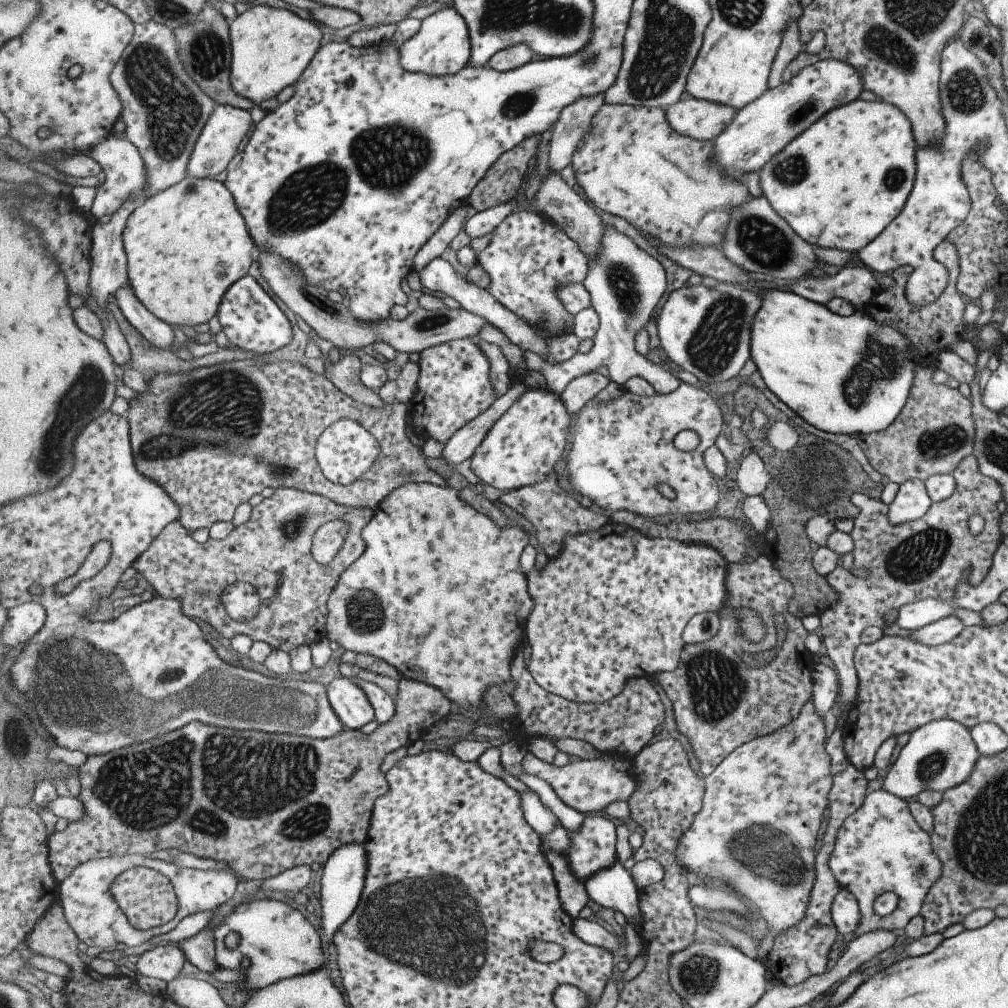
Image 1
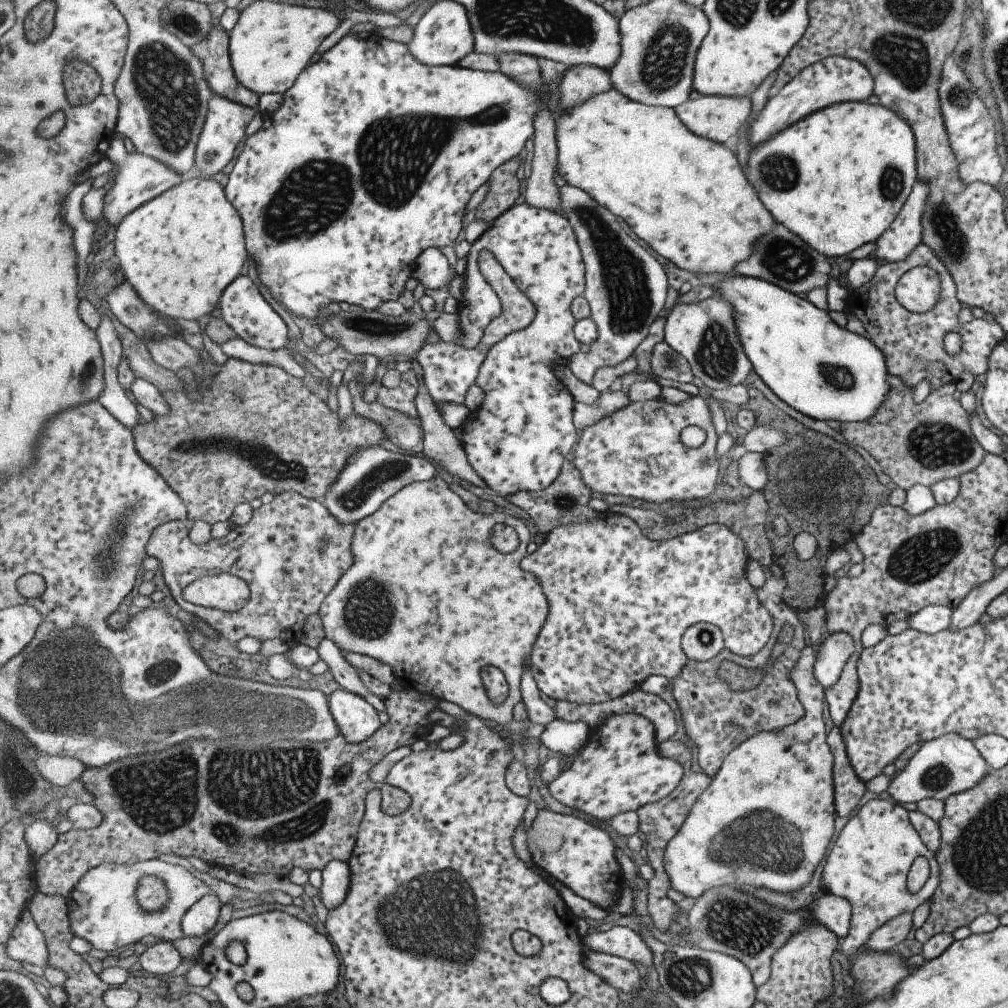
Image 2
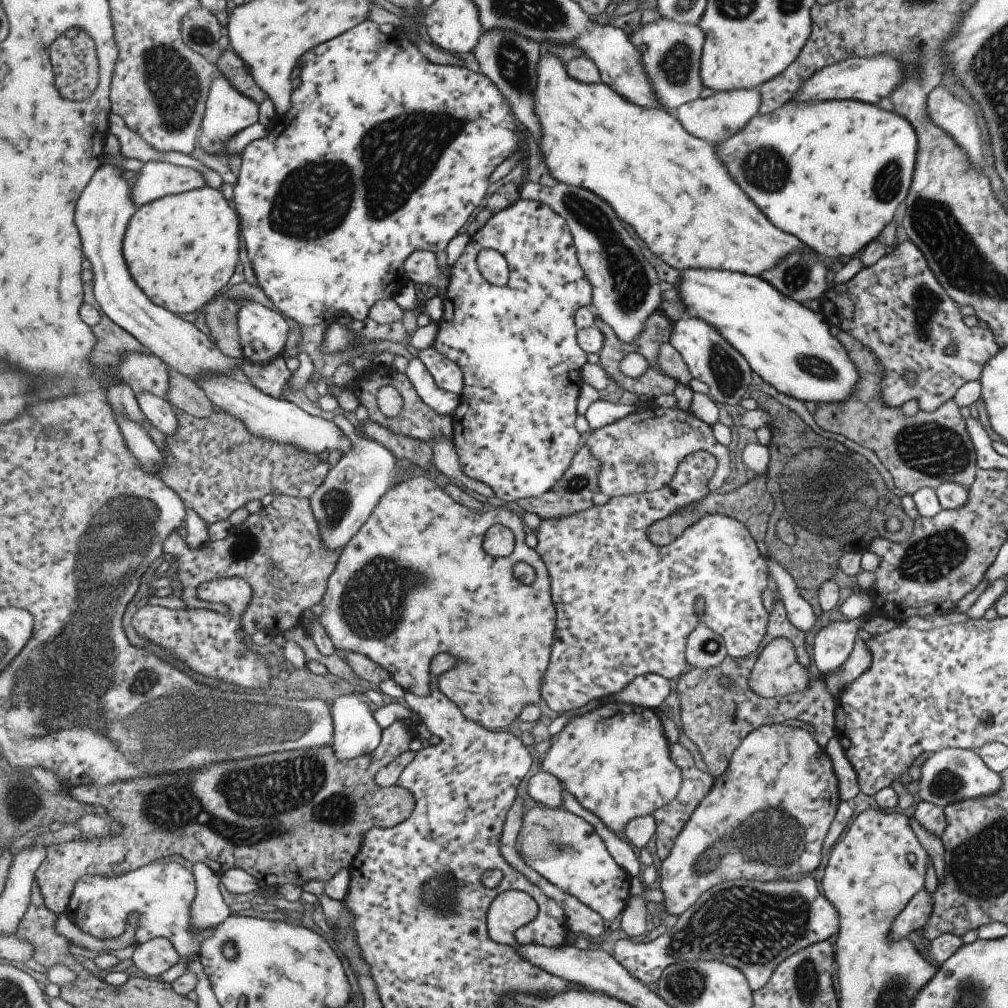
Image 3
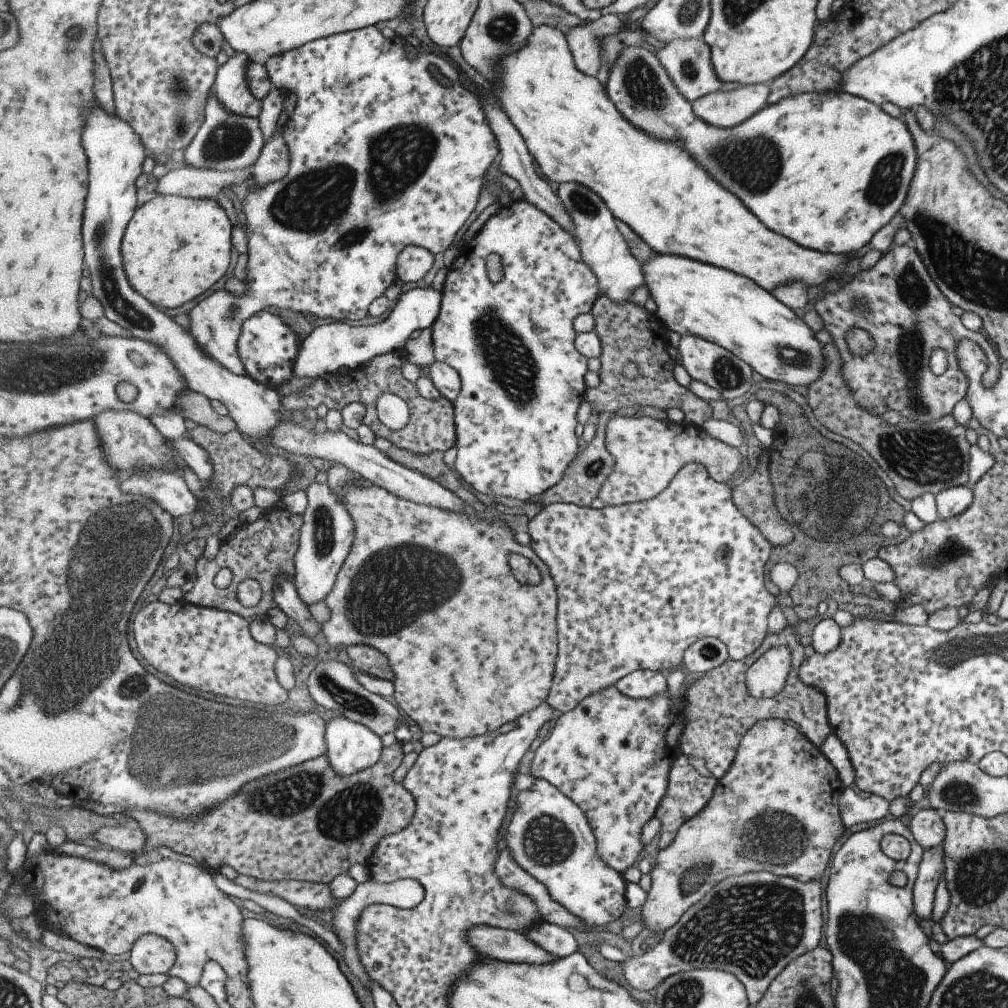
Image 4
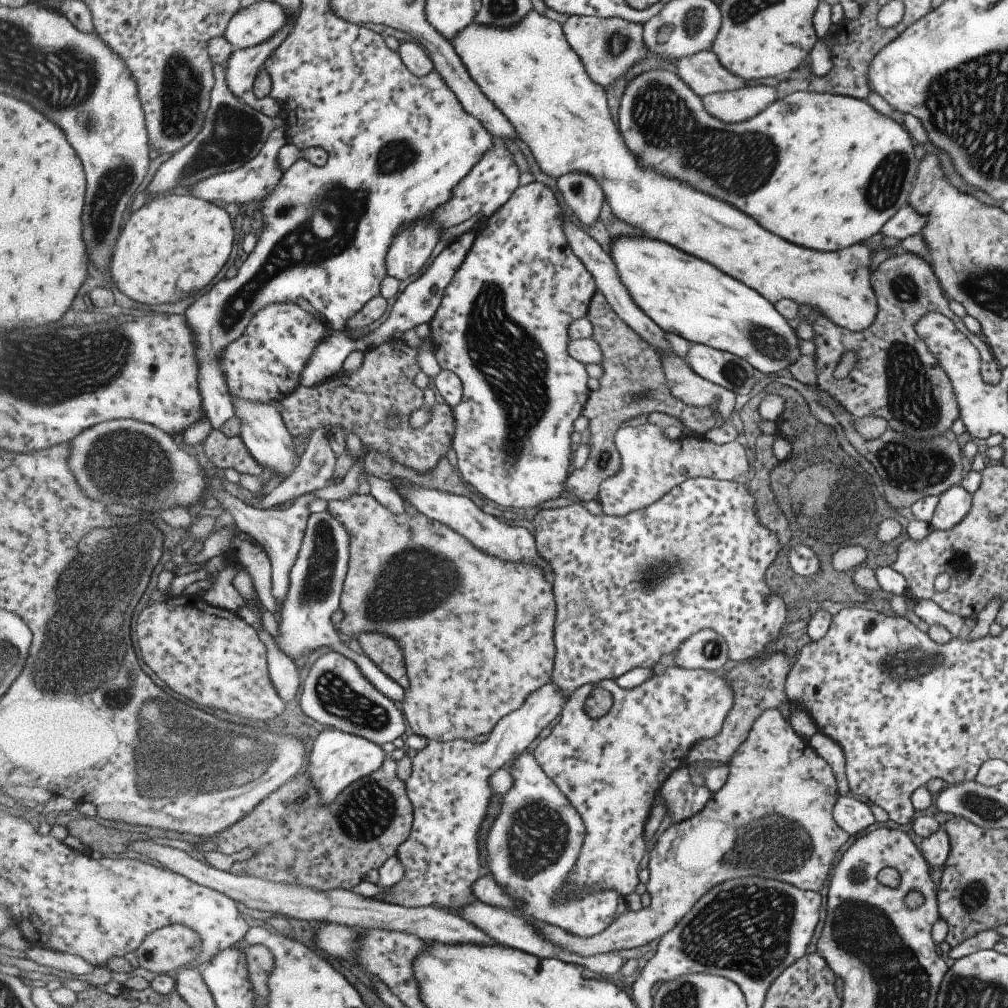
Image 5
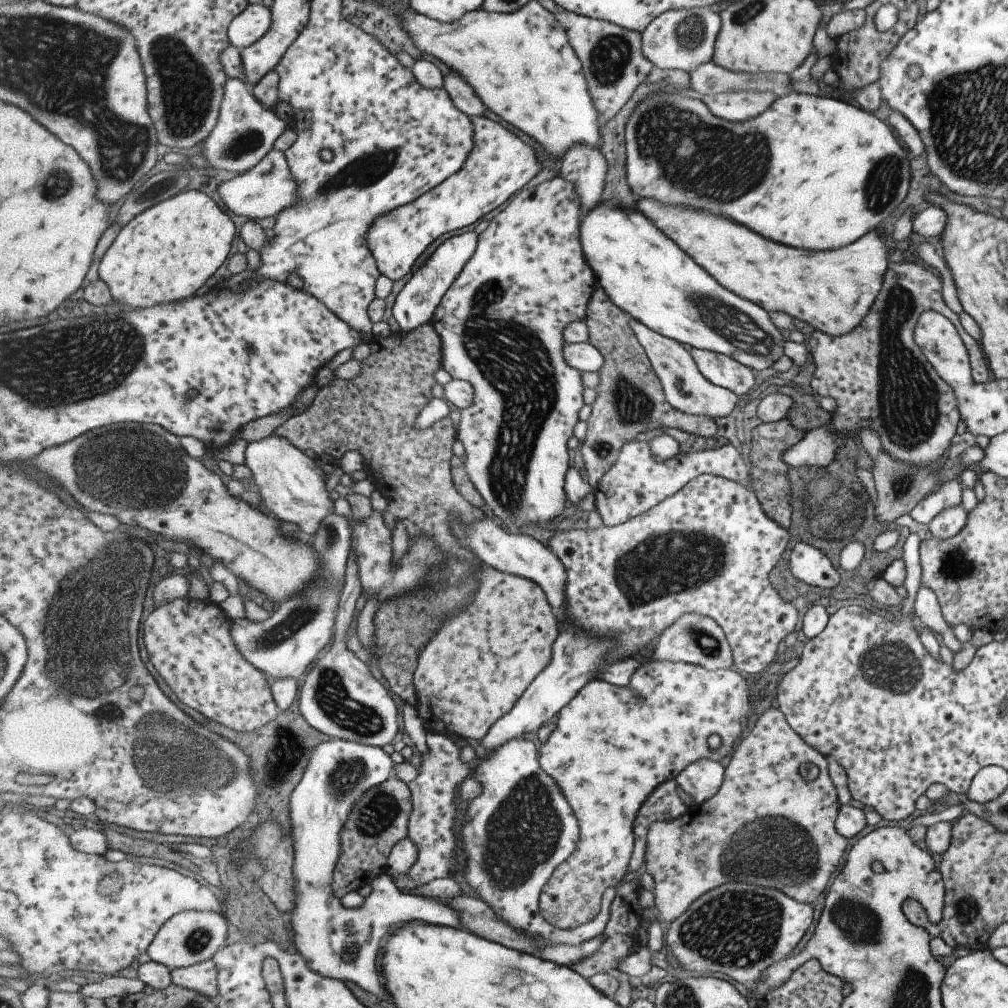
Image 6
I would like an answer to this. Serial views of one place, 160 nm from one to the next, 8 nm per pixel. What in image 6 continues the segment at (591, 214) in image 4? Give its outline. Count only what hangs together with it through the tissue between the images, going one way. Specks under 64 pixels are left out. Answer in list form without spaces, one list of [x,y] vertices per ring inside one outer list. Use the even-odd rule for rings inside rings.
[[[577,144],[569,154],[565,154],[559,176],[575,184],[583,212],[588,213],[603,200],[609,176],[608,161],[593,146]]]

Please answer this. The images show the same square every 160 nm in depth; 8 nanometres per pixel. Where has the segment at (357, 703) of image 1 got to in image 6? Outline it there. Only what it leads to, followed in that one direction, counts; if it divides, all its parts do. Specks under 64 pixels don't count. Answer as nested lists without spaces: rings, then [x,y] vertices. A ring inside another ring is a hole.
[[[331,737],[329,742],[321,742],[313,750],[309,770],[305,772],[305,778],[301,780],[301,786],[297,786],[297,794],[291,798],[291,822],[293,822],[293,842],[295,842],[296,861],[295,878],[297,878],[297,908],[293,912],[293,925],[297,934],[294,934],[294,944],[301,956],[309,960],[309,966],[317,970],[321,976],[329,976],[343,982],[352,982],[365,991],[377,996],[378,999],[393,1003],[389,994],[389,988],[385,988],[384,977],[377,970],[377,956],[383,945],[384,939],[392,933],[397,924],[410,921],[422,921],[437,926],[465,929],[459,912],[449,906],[443,899],[432,897],[419,897],[401,892],[391,876],[381,874],[373,879],[371,896],[367,897],[361,908],[349,910],[345,908],[335,894],[333,894],[333,874],[337,862],[341,857],[341,830],[344,830],[349,814],[357,800],[383,782],[394,776],[396,764],[391,755],[383,748],[373,747],[354,741]]]

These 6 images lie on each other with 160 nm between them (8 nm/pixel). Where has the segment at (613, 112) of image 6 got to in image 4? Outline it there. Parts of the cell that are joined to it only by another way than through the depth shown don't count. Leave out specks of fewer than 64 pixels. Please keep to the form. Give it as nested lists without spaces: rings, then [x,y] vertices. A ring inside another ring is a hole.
[[[605,15],[597,20],[584,20],[583,24],[574,26],[566,35],[574,54],[576,65],[588,75],[597,77],[600,70],[603,68],[602,64],[602,43],[614,35],[619,35],[623,29],[625,19],[620,15]]]

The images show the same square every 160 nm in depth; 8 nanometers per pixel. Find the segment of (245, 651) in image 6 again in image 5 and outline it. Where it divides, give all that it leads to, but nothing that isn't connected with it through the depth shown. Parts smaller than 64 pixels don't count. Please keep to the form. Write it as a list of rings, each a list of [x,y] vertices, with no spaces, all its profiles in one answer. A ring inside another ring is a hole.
[[[328,510],[313,513],[310,516],[302,549],[290,574],[288,597],[282,602],[280,609],[281,620],[278,623],[278,636],[274,639],[277,646],[288,657],[298,662],[305,660],[307,654],[313,653],[313,650],[317,650],[321,646],[327,646],[332,651],[351,658],[359,666],[359,670],[365,674],[365,678],[370,680],[379,692],[383,692],[387,698],[393,698],[394,701],[402,704],[405,700],[405,689],[384,674],[367,655],[357,655],[341,642],[339,628],[333,622],[333,614],[339,610],[342,603],[344,584],[350,565],[350,546],[349,531]]]

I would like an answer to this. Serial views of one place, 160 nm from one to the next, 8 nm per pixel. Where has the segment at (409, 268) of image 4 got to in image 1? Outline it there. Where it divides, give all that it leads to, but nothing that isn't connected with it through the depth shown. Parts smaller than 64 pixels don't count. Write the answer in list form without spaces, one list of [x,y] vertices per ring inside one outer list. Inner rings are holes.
[[[435,258],[431,264],[427,264],[427,268],[422,271],[421,278],[423,285],[431,292],[441,292],[457,301],[465,310],[469,310],[471,314],[479,314],[483,318],[487,318],[491,325],[495,326],[503,332],[511,343],[520,347],[523,352],[530,351],[538,353],[543,359],[547,358],[549,350],[547,350],[547,339],[541,338],[539,334],[535,334],[536,328],[527,320],[523,320],[521,316],[517,316],[515,312],[511,312],[501,300],[497,300],[497,296],[493,296],[489,290],[485,290],[476,286],[467,280],[466,276],[461,277],[453,270],[453,266],[445,260],[445,258]]]

